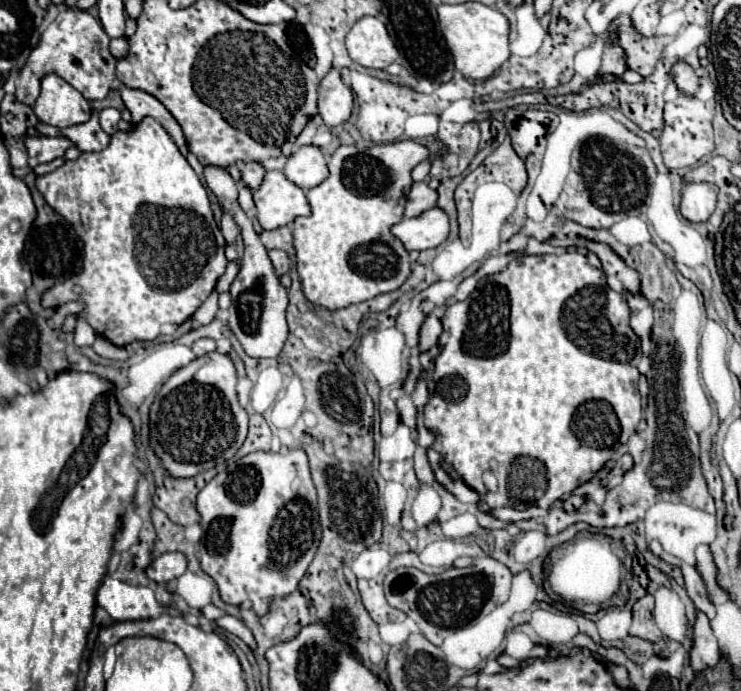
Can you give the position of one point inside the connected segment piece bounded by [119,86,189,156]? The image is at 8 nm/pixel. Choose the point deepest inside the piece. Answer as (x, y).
(140, 104)

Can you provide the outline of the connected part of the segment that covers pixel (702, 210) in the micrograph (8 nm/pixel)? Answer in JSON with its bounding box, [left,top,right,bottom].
[681,182,717,222]

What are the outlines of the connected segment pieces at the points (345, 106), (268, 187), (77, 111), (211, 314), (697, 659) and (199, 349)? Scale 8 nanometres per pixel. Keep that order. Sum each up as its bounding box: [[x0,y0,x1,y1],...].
[[319,68,353,128],[253,170,309,230],[33,74,91,128],[193,292,217,326],[689,610,721,672],[191,338,215,356]]

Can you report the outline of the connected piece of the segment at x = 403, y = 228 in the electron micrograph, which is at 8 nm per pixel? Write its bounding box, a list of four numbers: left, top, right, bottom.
[391,208,449,250]

